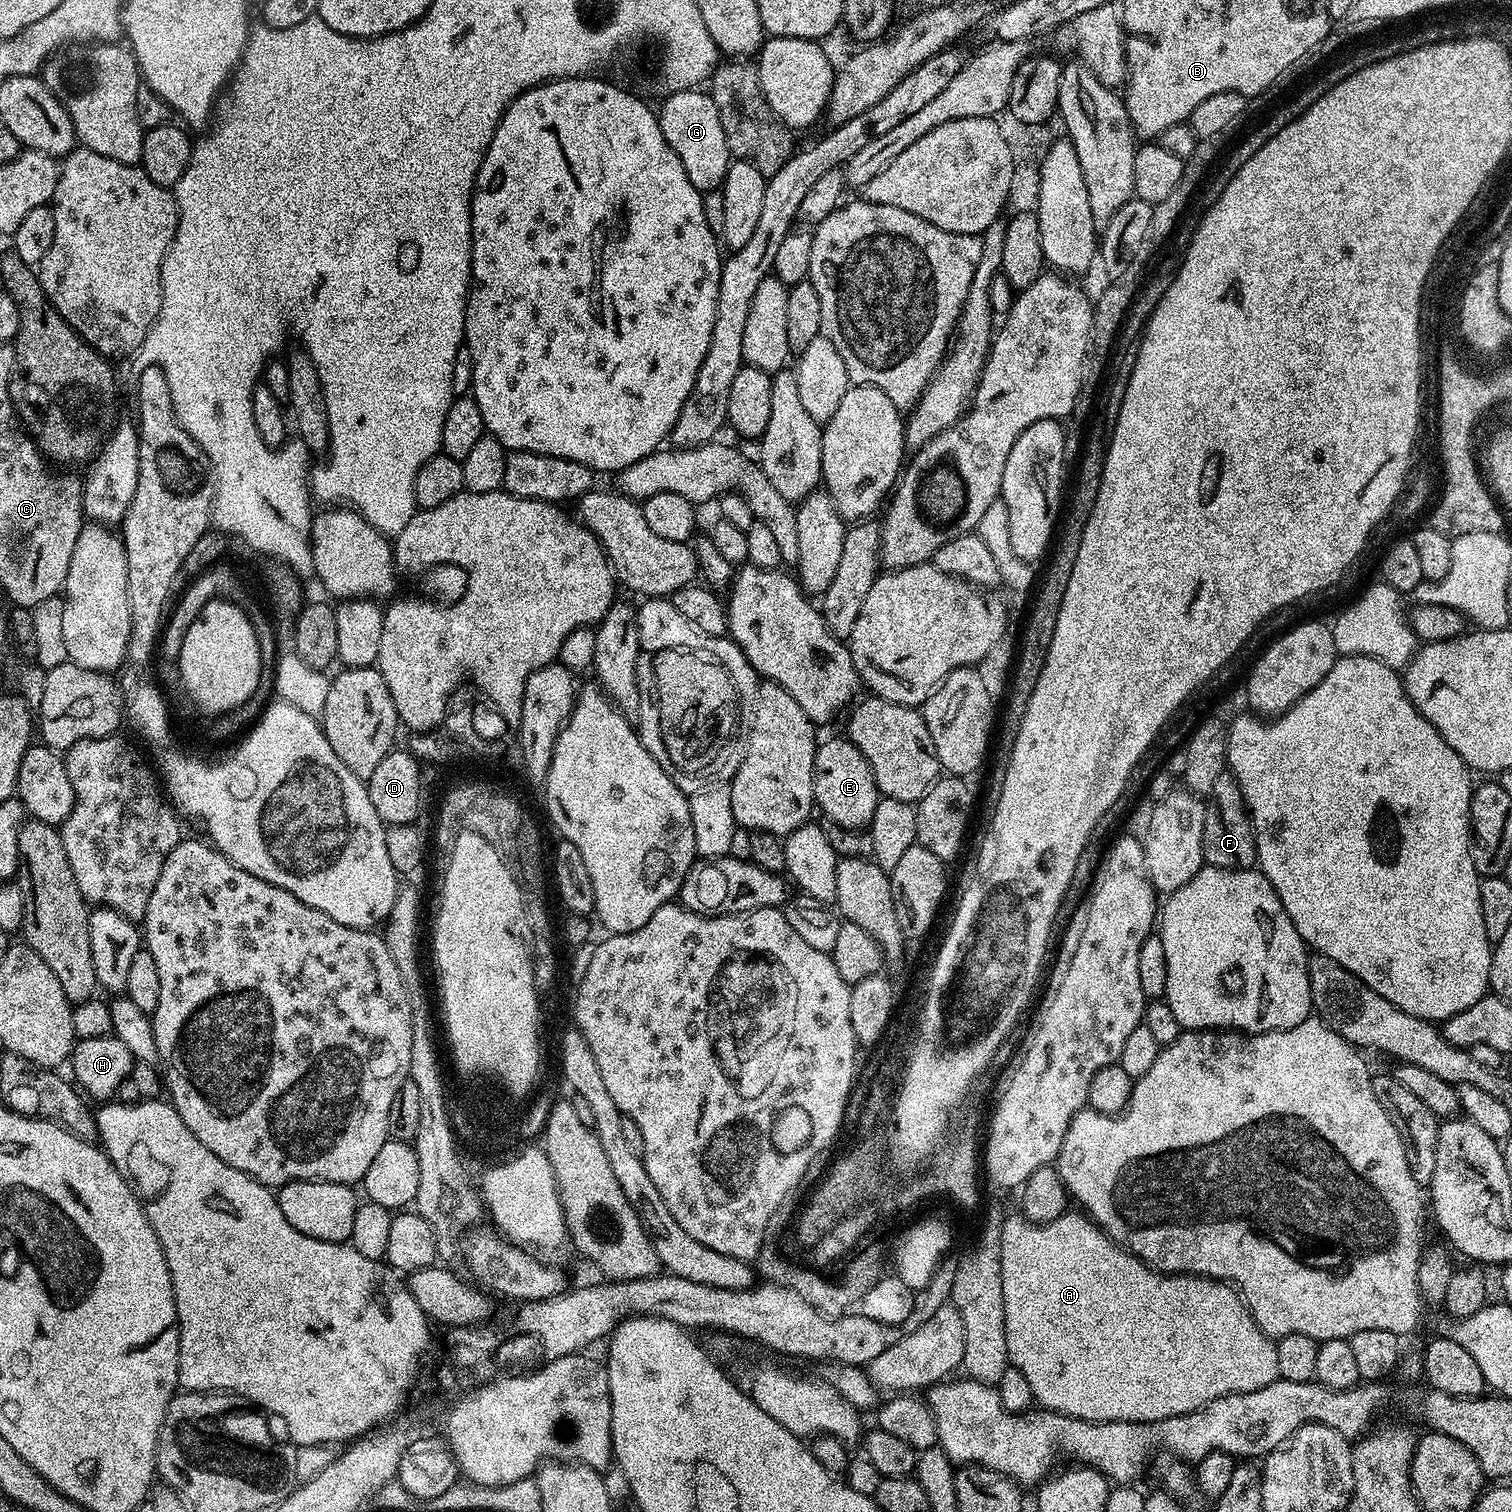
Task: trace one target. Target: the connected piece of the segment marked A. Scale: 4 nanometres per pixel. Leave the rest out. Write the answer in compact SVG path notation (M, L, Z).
M1069 1210L1045 1224L1034 1224L1022 1214L1009 1215L1002 1226L1002 1302L1006 1310L1006 1350L1009 1361L1029 1382L1032 1399L1041 1409L1079 1420L1125 1420L1131 1424L1147 1424L1193 1412L1226 1394L1262 1390L1262 1386L1270 1386L1270 1382L1280 1379L1276 1340L1266 1335L1258 1322L1254 1322L1243 1296L1233 1285L1207 1276L1158 1272L1145 1260L1111 1240L1095 1220L1075 1211Z

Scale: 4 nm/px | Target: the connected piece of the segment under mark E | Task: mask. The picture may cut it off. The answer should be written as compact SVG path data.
M847 738L828 740L819 745L814 758L814 804L820 808L827 819L838 826L857 830L867 829L874 818L874 810L882 798L874 774L870 770L870 762Z

